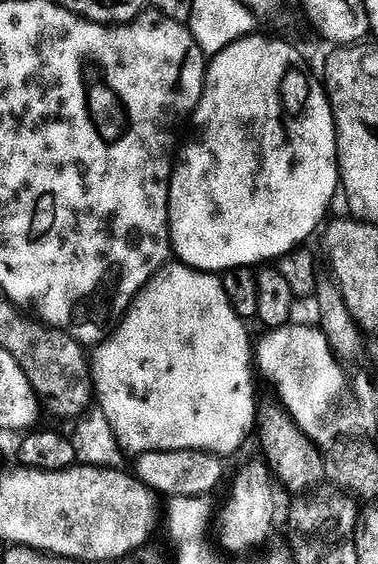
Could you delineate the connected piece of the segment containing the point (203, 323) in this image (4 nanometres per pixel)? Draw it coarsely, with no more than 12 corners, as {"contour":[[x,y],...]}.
{"contour":[[168,263],[90,354],[128,454],[256,426],[222,276]]}

